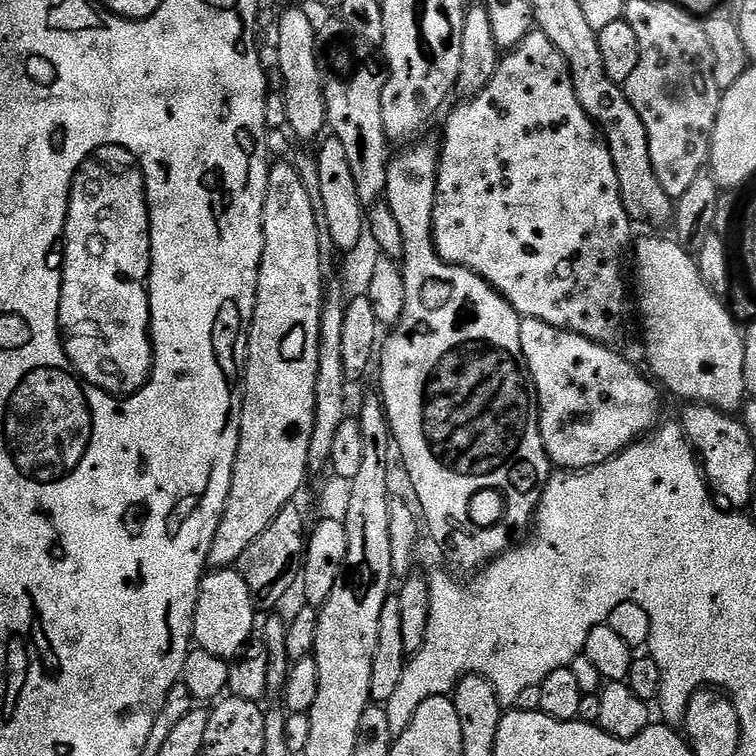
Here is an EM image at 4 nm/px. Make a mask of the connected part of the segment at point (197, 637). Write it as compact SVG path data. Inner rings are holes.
M232 568L212 570L200 581L198 602L194 610L192 638L195 647L206 650L206 654L214 654L214 658L226 661L235 660L238 653L253 639L252 631L257 631L258 609L253 606L250 590L246 590L246 582L242 582L239 571Z

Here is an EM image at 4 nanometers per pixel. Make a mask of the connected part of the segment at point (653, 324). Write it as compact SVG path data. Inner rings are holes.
M644 236L639 240L640 237L634 244L634 256L636 252L636 288L634 284L634 296L635 299L636 296L640 299L640 312L644 315L644 356L648 359L649 366L652 367L653 373L651 372L651 375L661 385L664 383L674 395L681 396L681 401L709 404L712 408L719 408L721 412L735 413L746 399L744 390L744 337L737 321L732 319L732 313L726 307L725 301L721 297L715 296L706 286L706 282L702 282L702 274L698 270L693 253L685 250L682 245L677 244L675 239L672 238L663 240L660 236Z

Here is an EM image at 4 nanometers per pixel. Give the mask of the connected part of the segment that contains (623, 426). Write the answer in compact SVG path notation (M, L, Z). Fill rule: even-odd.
M529 316L521 319L520 333L540 406L542 442L557 469L583 470L604 464L645 435L653 427L652 420L661 419L657 385L619 356L615 347Z

